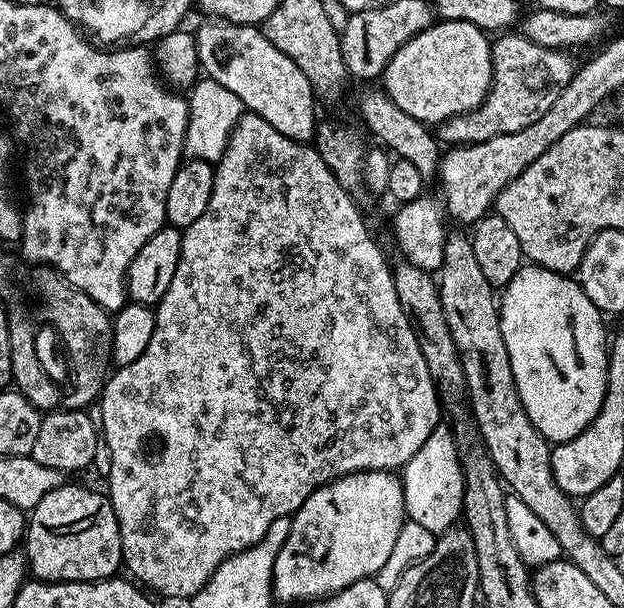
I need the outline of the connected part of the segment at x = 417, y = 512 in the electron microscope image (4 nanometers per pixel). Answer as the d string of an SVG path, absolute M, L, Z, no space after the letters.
M439 421L419 451L405 463L402 479L403 511L409 521L421 524L437 536L461 519L465 482L455 438L447 421Z

